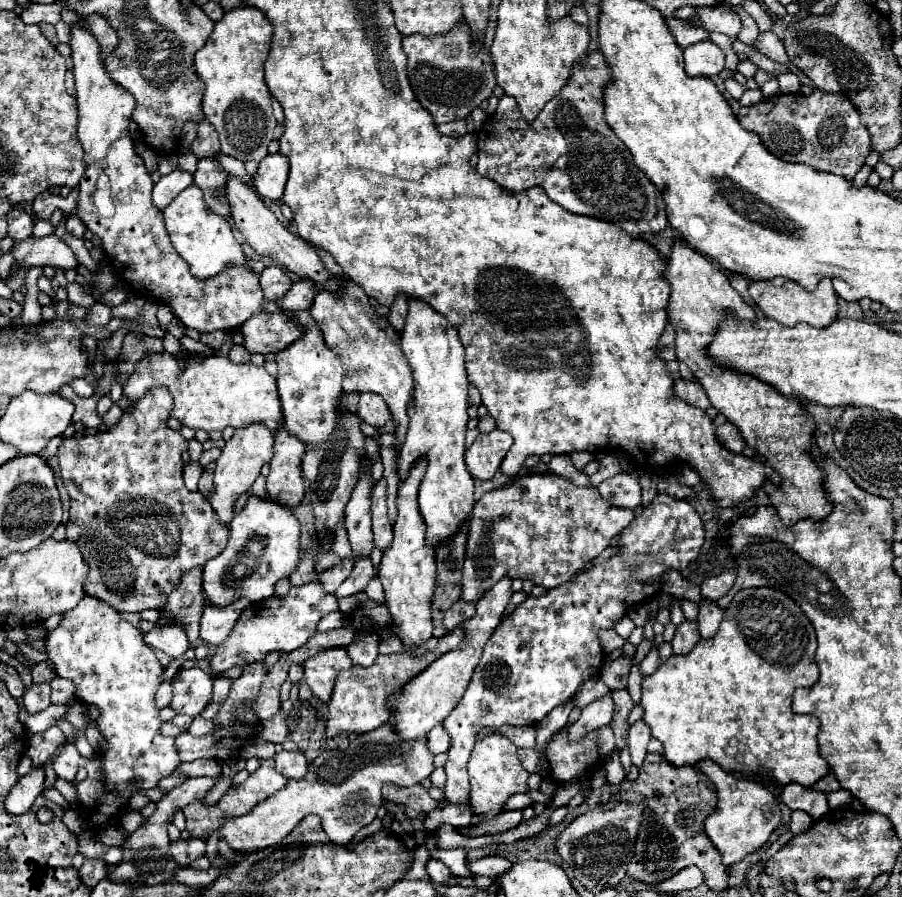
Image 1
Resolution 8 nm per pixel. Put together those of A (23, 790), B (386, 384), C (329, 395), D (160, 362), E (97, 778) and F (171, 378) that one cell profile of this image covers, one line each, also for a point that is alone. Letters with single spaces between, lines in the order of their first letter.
A
B
C
D F
E

